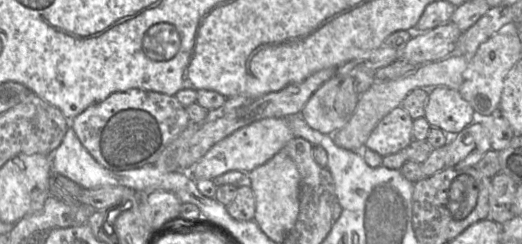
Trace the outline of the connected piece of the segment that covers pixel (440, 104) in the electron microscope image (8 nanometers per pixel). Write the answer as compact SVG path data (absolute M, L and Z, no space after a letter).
M437 86L429 90L424 117L432 127L454 136L473 122L474 112L471 104L458 91Z

